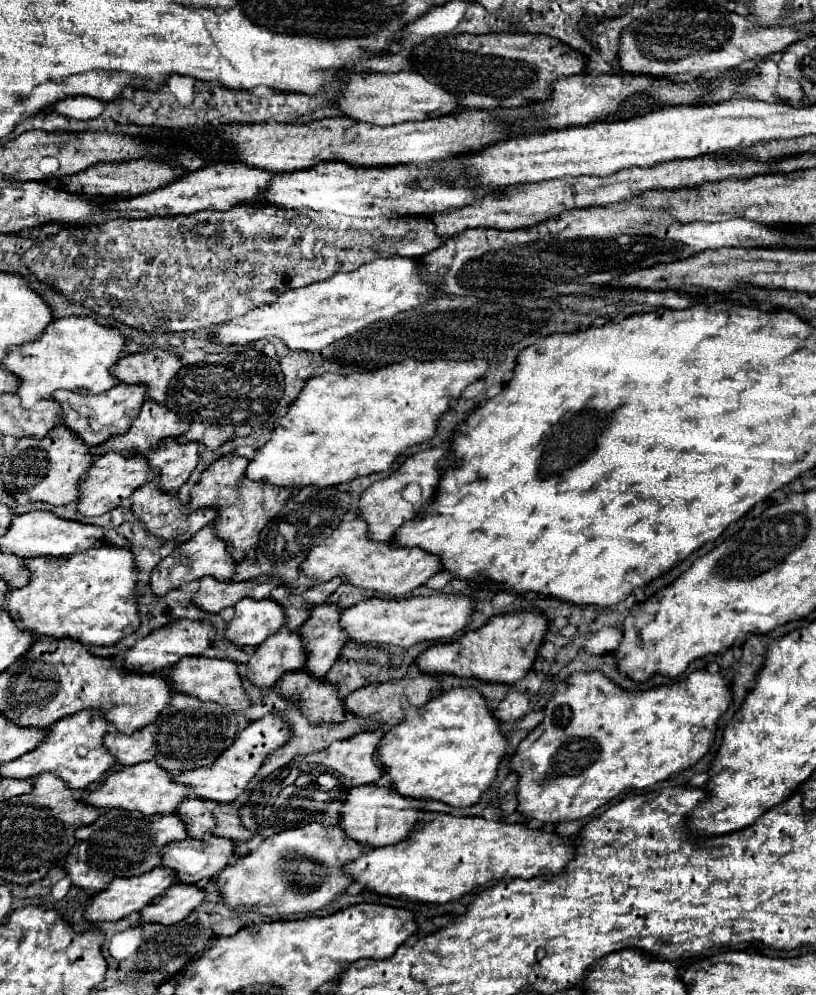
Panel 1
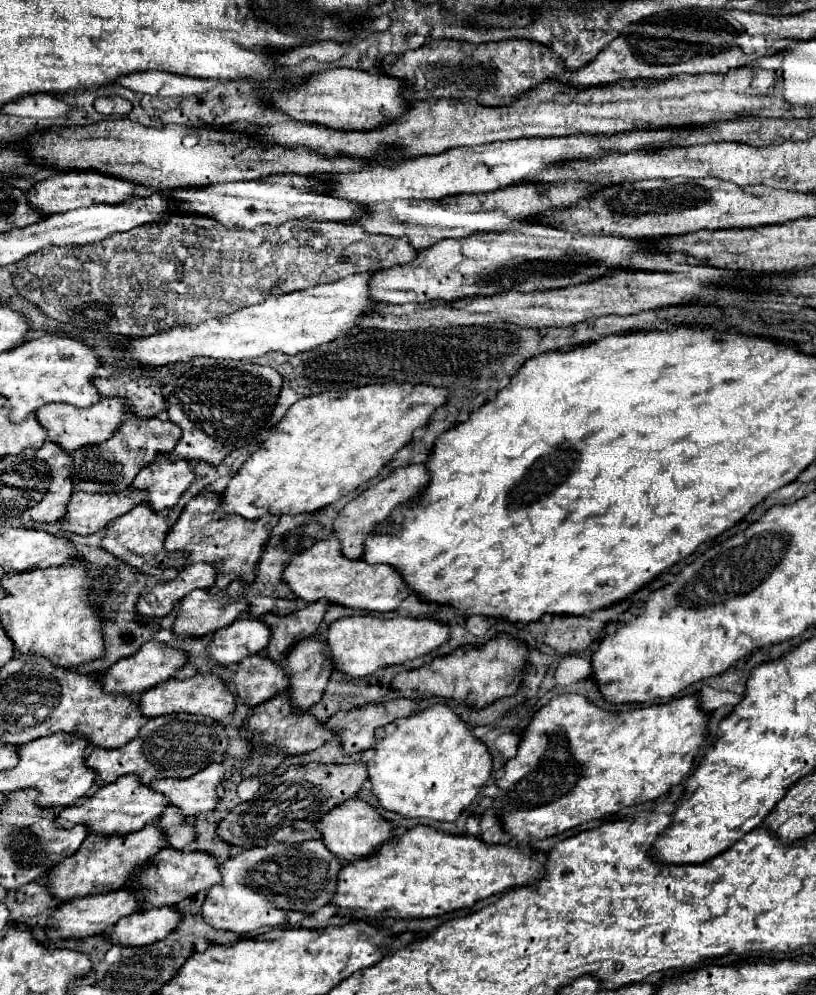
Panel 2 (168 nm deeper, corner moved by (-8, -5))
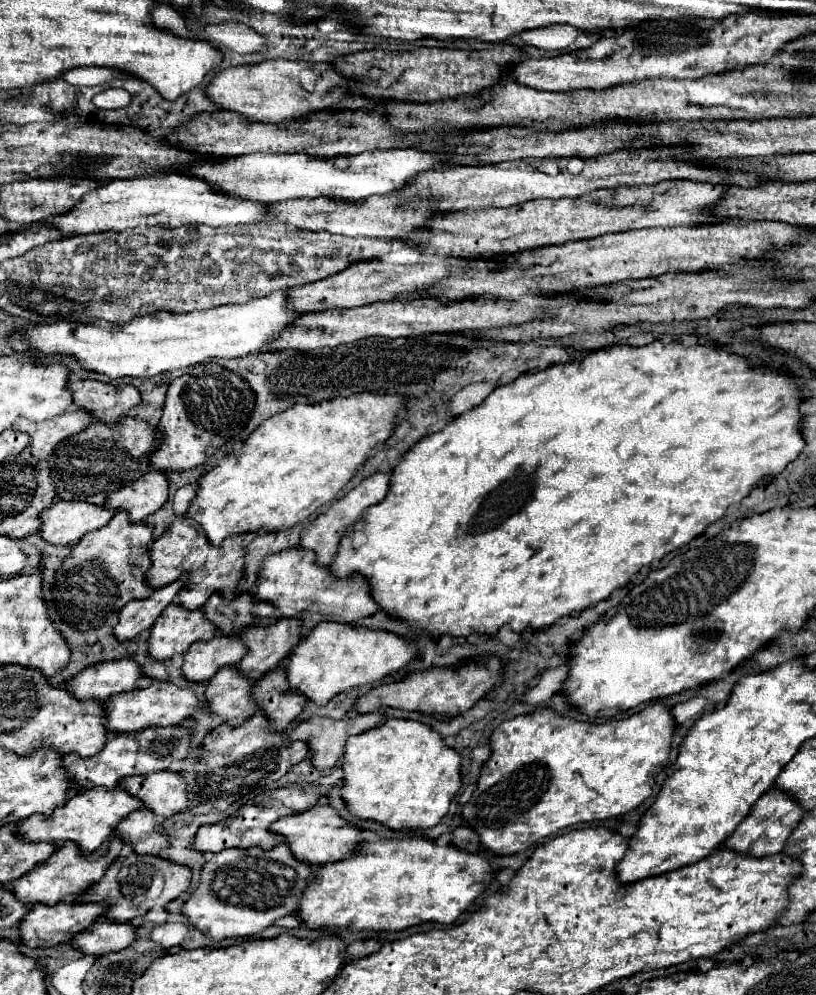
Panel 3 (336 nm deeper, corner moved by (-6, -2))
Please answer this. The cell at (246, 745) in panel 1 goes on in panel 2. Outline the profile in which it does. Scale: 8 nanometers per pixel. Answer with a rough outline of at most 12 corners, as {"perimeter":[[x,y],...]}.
{"perimeter":[[233,758],[149,784],[183,816],[211,812]]}

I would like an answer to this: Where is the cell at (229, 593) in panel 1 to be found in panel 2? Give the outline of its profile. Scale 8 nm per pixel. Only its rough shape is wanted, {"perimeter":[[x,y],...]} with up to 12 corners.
{"perimeter":[[207,590],[181,600],[173,632],[209,636],[247,612],[245,600],[219,602]]}

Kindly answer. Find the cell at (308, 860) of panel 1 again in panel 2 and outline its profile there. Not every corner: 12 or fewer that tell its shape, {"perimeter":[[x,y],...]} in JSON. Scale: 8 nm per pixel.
{"perimeter":[[321,840],[219,864],[201,906],[215,930],[293,926],[335,894]]}

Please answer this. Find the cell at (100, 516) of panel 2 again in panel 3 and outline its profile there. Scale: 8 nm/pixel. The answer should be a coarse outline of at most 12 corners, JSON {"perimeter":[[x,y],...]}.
{"perimeter":[[59,499],[41,513],[41,535],[75,545],[117,509]]}

